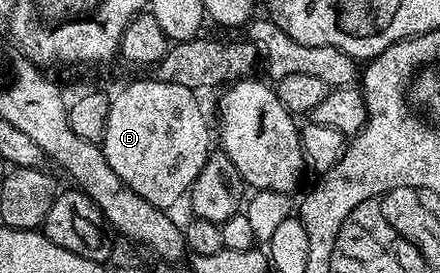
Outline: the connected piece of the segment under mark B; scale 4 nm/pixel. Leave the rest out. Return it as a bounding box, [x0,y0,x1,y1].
[101,77,213,209]

